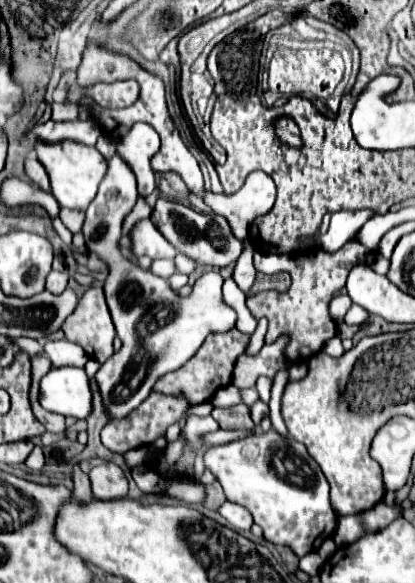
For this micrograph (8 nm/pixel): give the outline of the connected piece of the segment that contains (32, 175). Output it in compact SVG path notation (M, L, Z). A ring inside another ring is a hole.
M26 155L26 161L24 161L24 171L26 171L28 179L30 179L32 183L36 183L42 191L50 191L48 173L44 171L44 167L42 167L38 161L28 161L28 155Z

